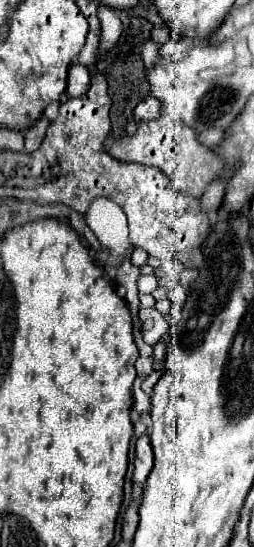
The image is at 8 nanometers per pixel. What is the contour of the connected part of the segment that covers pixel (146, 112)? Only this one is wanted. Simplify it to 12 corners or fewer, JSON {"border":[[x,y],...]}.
{"border":[[146,96],[134,110],[136,120],[156,120],[160,100]]}

